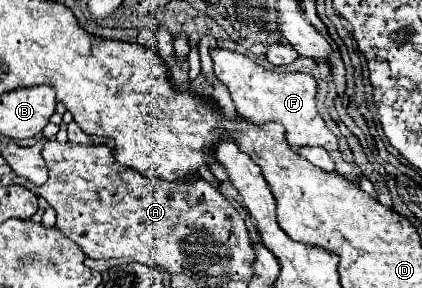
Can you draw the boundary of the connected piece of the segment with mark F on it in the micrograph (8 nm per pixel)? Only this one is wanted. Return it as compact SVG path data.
M214 48L210 56L214 60L214 72L218 80L230 90L238 114L242 114L250 124L280 122L286 128L286 140L292 146L292 150L300 150L304 146L322 146L332 156L338 154L338 138L332 134L332 130L318 114L316 108L318 82L310 74L270 72L252 62L248 56L232 50Z

